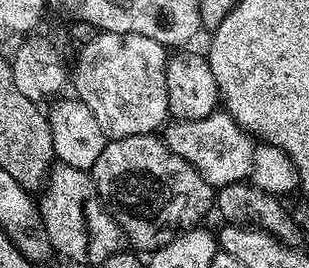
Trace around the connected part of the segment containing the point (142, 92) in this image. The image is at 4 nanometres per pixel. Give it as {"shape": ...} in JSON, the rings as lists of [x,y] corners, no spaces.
{"shape":[[[102,33],[79,50],[75,63],[76,98],[90,107],[108,140],[160,130],[168,120],[166,46],[134,33]]]}

